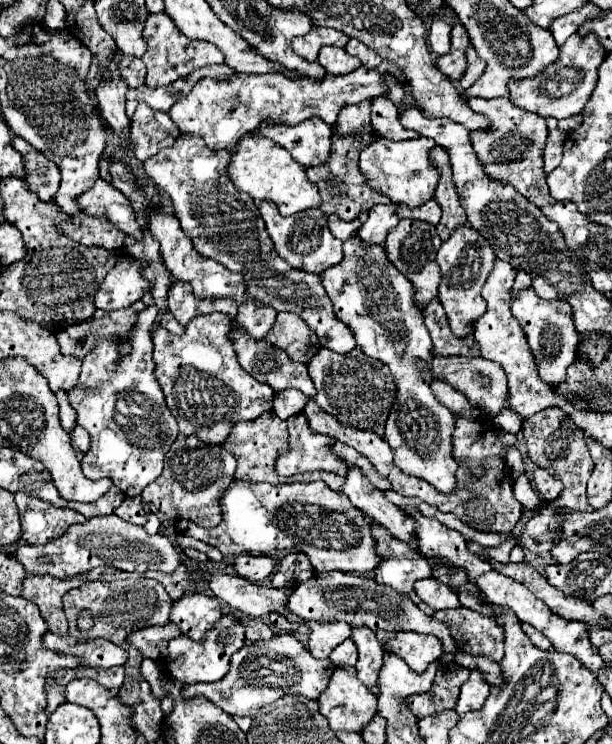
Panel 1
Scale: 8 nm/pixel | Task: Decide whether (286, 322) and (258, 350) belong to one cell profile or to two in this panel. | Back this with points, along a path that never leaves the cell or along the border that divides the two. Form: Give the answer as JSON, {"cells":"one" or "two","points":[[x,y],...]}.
{"cells":"two","points":[[265,338],[271,345],[283,349],[289,356],[289,359],[307,366]]}

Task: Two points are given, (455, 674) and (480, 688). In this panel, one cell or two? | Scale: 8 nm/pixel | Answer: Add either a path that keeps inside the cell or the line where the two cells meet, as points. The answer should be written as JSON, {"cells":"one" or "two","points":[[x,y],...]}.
{"cells":"two","points":[[454,709],[459,700],[461,685],[469,678],[470,670]]}

